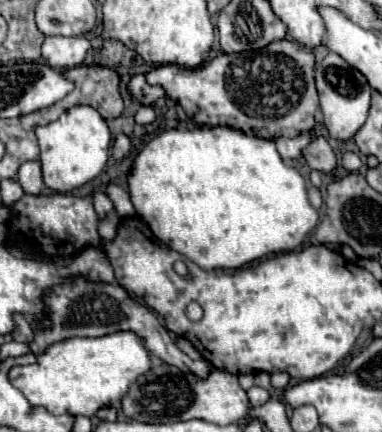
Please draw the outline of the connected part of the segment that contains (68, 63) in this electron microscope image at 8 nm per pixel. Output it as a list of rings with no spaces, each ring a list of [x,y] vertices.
[[[48,36],[42,44],[42,56],[48,66],[54,70],[66,70],[84,64],[88,50],[92,48],[90,40],[84,36],[64,38],[64,36]]]

